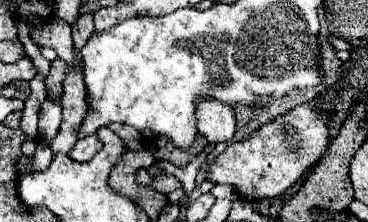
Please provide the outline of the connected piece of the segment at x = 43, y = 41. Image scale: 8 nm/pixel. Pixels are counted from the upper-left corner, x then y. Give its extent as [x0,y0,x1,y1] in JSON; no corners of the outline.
[30,19,76,65]

